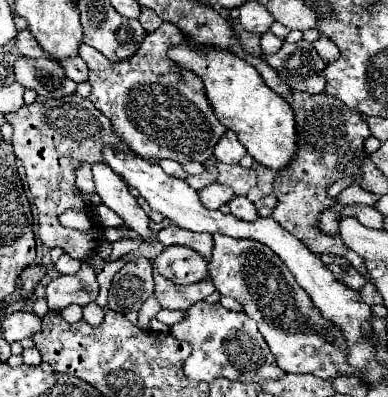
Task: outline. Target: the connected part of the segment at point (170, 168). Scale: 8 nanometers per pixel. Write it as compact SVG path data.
M160 160L160 166L162 166L162 170L164 170L166 174L170 174L170 176L176 176L176 178L186 178L186 176L188 176L188 174L184 172L184 168L182 168L180 162L174 162L174 160Z

